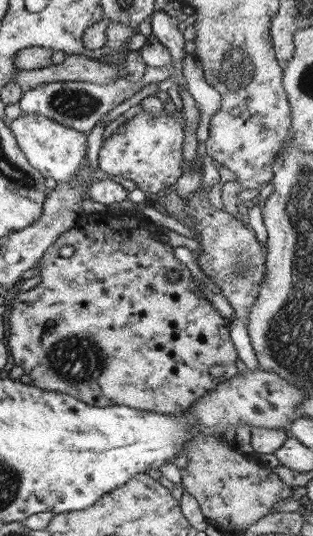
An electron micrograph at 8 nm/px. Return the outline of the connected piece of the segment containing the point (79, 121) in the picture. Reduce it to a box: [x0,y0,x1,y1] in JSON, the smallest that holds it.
[19,63,188,134]

